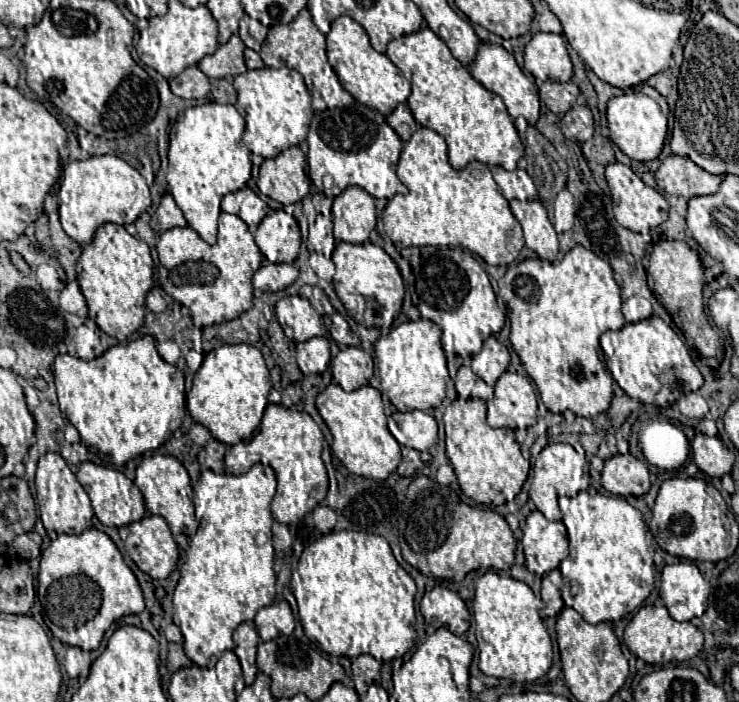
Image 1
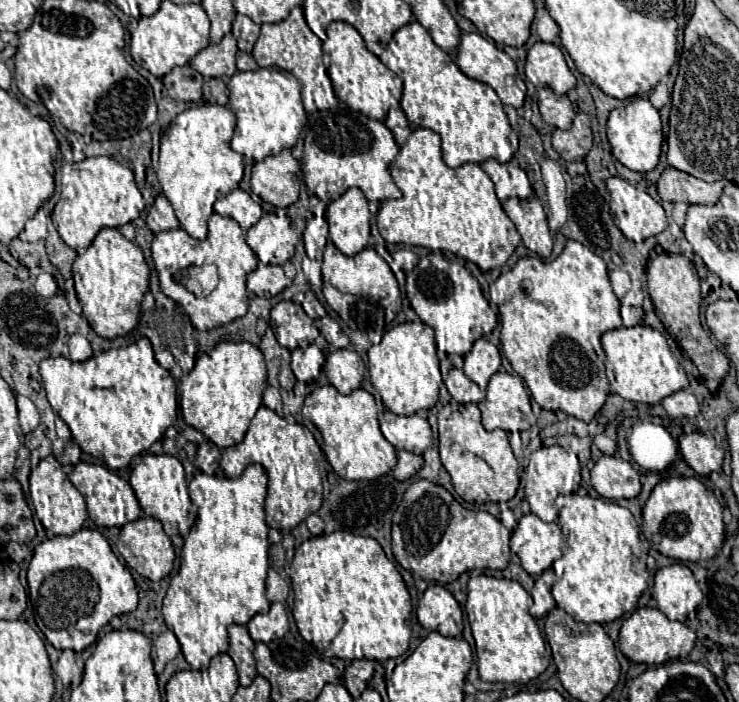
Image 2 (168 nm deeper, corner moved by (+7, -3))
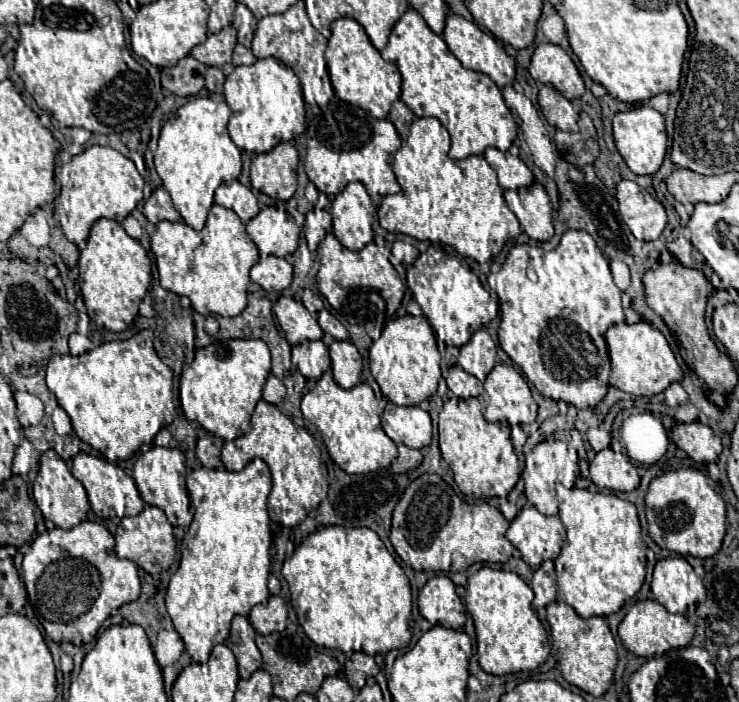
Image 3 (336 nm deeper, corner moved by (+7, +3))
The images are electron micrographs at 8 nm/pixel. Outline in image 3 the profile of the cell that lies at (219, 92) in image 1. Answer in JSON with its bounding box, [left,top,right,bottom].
[205,68,225,94]

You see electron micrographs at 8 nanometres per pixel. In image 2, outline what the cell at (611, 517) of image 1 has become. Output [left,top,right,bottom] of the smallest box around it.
[553,496,650,624]

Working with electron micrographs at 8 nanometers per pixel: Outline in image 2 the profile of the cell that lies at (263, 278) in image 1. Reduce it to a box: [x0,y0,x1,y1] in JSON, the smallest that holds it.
[247,264,291,298]

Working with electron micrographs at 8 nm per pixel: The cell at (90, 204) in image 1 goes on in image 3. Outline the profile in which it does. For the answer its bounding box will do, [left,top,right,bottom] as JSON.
[53,146,145,246]

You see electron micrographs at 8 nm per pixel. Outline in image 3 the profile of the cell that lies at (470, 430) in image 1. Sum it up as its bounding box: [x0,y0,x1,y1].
[438,398,521,500]

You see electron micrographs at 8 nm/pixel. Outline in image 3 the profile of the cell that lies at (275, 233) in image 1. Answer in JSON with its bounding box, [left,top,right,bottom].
[247,206,301,256]

